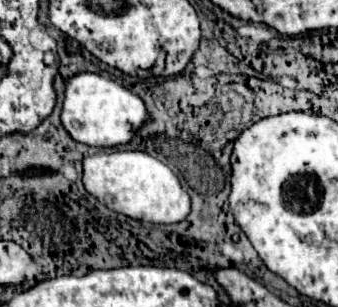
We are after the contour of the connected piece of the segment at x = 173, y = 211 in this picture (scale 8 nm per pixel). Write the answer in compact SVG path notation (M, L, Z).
M103 151L97 155L85 157L85 161L83 161L83 185L93 197L97 197L109 209L113 209L121 215L127 215L131 219L137 219L137 221L169 225L169 223L179 223L179 221L187 219L187 215L191 211L191 197L181 187L179 177L165 163L161 163L159 159L151 157L145 151Z

